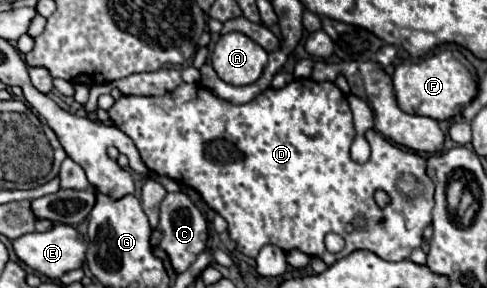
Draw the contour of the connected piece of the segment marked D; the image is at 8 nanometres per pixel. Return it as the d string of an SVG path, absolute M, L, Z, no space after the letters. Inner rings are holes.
M295 79L295 81L287 83L283 89L273 89L273 87L271 87L271 89L267 89L265 93L259 93L259 97L255 97L253 101L243 103L243 105L229 103L229 101L217 97L215 93L211 93L209 89L199 87L199 85L201 85L201 83L181 83L177 89L169 91L169 93L161 95L161 97L125 97L125 95L123 95L121 99L115 101L115 105L113 105L107 113L109 113L109 119L111 119L123 133L127 133L127 135L135 141L135 145L137 145L137 149L139 149L139 153L141 153L141 159L143 159L143 163L147 165L147 169L149 169L151 173L155 173L155 175L167 175L167 177L171 177L171 179L177 181L177 183L183 181L185 187L191 187L191 189L195 189L197 193L201 193L203 201L205 201L213 211L217 211L217 213L229 223L229 229L227 229L227 231L229 231L229 237L235 241L237 251L241 251L241 253L247 255L247 257L255 257L263 245L273 243L273 245L277 245L277 247L281 247L281 249L285 249L285 251L299 249L299 251L303 251L303 253L307 253L307 255L311 255L311 257L321 257L327 265L331 265L333 261L337 261L337 259L341 259L341 257L345 257L345 255L349 255L349 253L353 253L353 251L357 251L357 249L373 251L373 253L377 253L377 255L379 255L381 259L385 259L385 261L403 261L403 259L407 259L407 257L411 255L413 249L421 247L423 229L431 223L431 211L433 211L433 205L435 205L433 199L431 199L433 181L431 181L431 179L427 177L427 173L425 173L425 157L419 155L419 153L415 153L415 151L401 149L401 147L393 145L391 141L387 141L379 131L369 129L369 131L367 131L367 141L369 141L369 145L371 145L371 159L369 159L367 163L363 163L363 165L355 163L355 161L349 157L349 147L351 147L353 137L355 137L353 117L351 117L351 109L349 109L347 97L339 91L339 87L337 87L335 83L331 83L331 81L319 81L319 83L317 83L317 81L313 81L313 79ZM405 173L409 173L409 175L413 175L413 177L417 177L417 179L423 179L423 187L425 187L425 189L423 189L421 195L417 195L417 197L407 197L407 195L403 195L403 193L397 189L397 183L399 183L399 179L401 179ZM375 189L383 189L383 191L389 193L391 203L389 203L385 209L381 209L381 207L375 205L375 199L373 199ZM355 215L363 215L363 217L367 219L367 227L365 227L363 231L351 229L351 235L347 233L347 237L345 237L345 225L349 227L349 225L351 225L351 219L353 219ZM329 231L333 231L333 233L345 237L345 247L343 247L343 251L339 251L339 253L329 253L329 251L325 249L323 239L325 239L325 235L327 235Z

